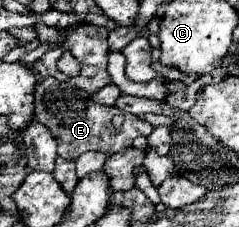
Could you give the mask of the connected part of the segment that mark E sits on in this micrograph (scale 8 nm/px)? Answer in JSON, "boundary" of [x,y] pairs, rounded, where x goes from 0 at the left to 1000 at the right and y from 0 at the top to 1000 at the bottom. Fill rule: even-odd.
{"boundary":[[[201,339],[151,374],[142,401],[142,524],[201,559],[201,577],[243,621],[243,683],[268,700],[326,700],[360,665],[418,665],[452,692],[552,648],[577,595],[628,595],[636,551],[569,507],[527,507],[485,471],[410,463],[343,392],[301,392],[293,374],[251,374],[243,348]]]}

